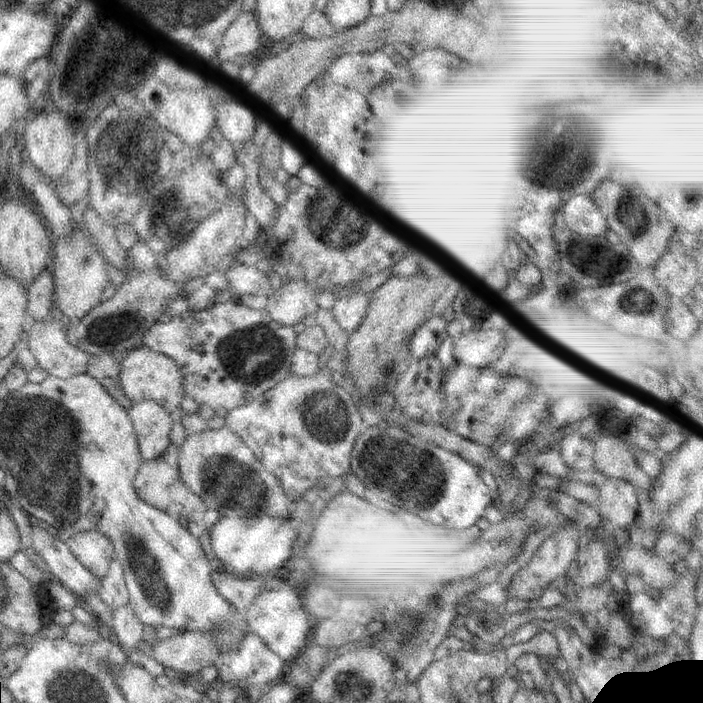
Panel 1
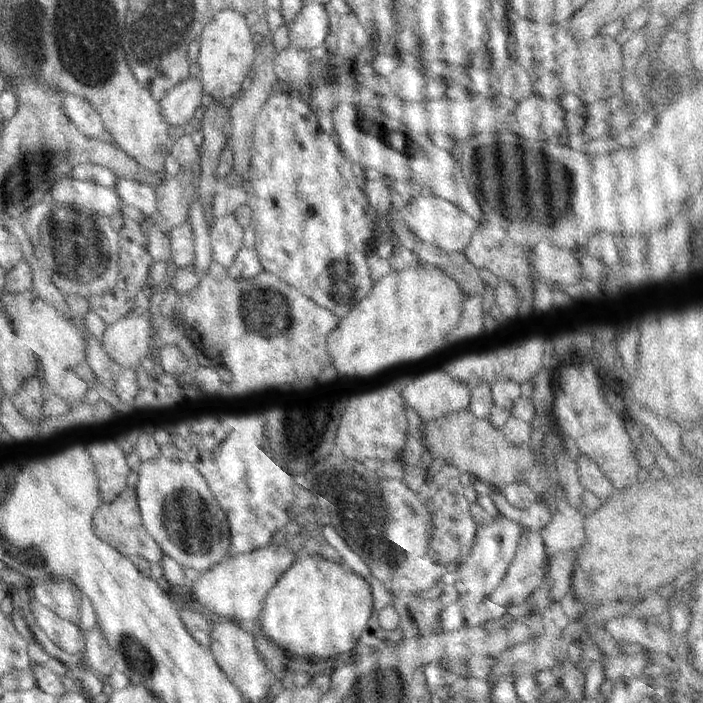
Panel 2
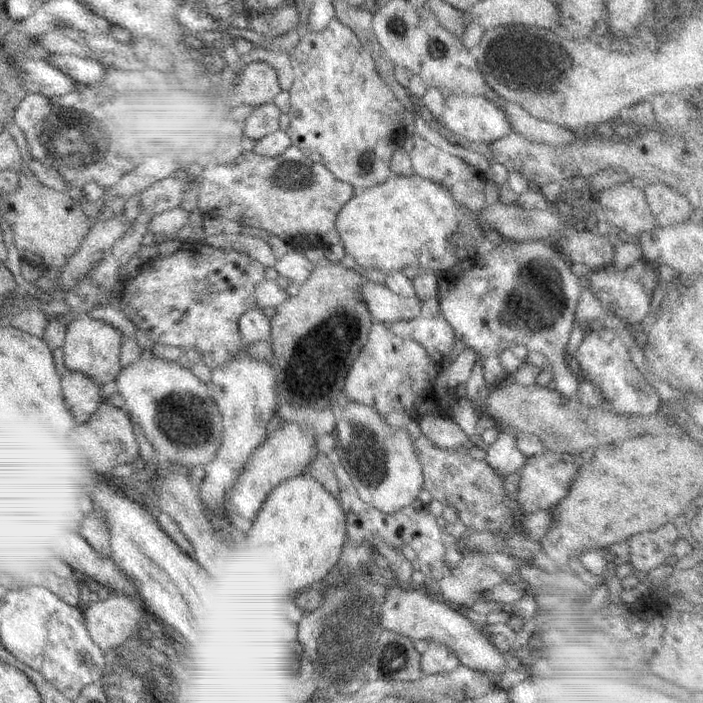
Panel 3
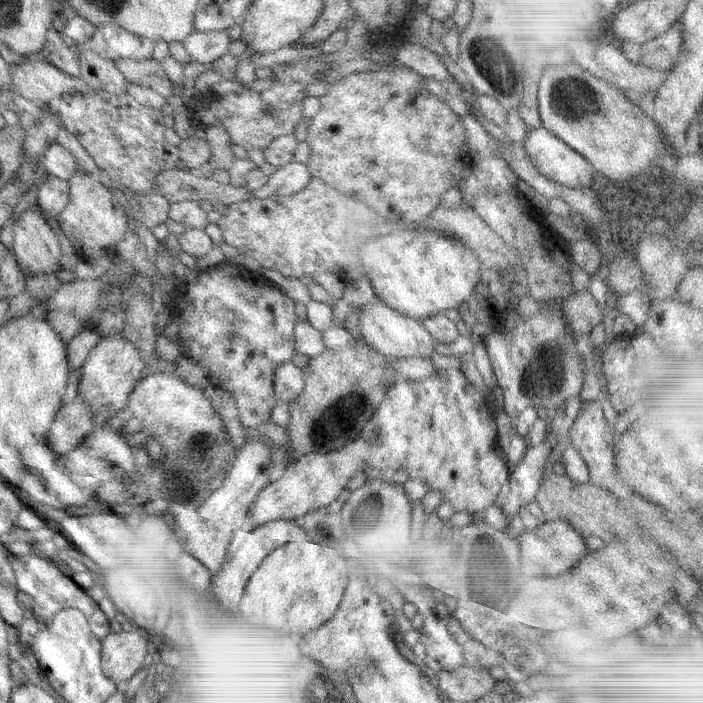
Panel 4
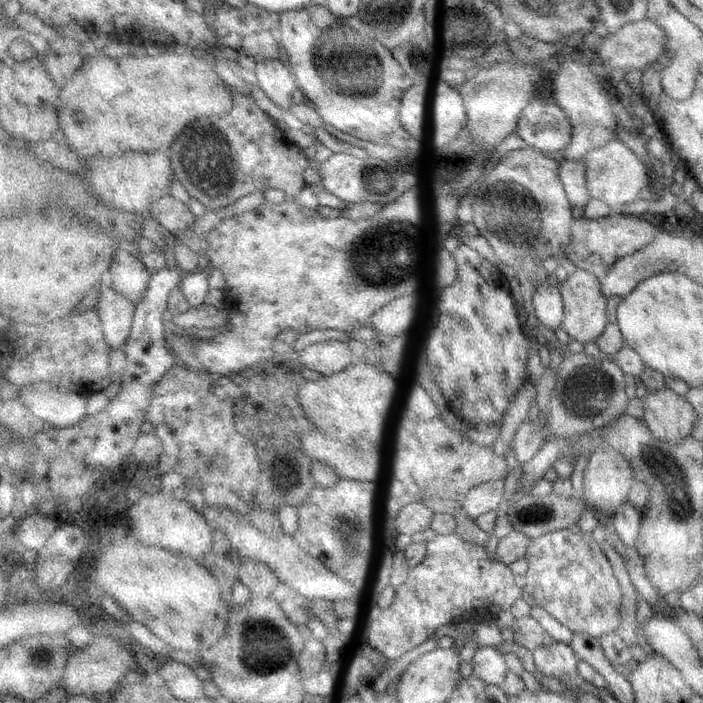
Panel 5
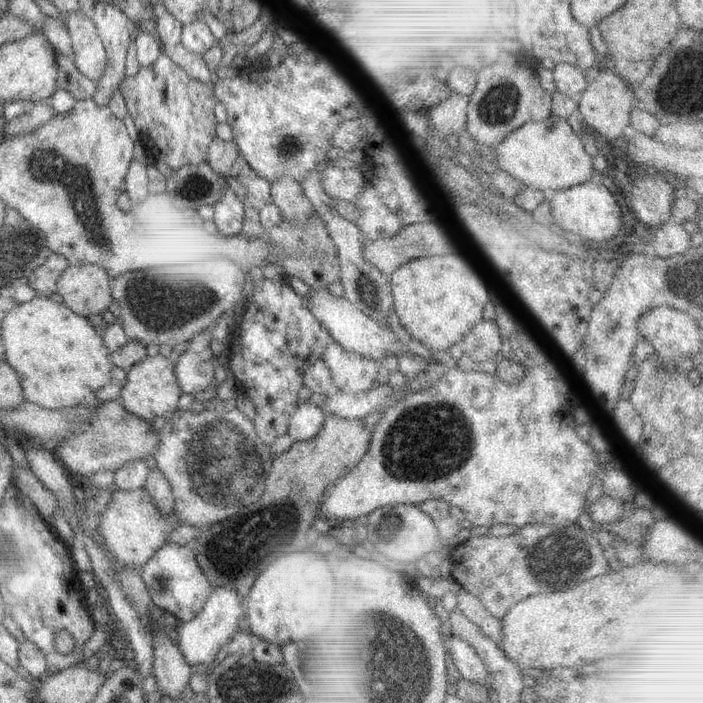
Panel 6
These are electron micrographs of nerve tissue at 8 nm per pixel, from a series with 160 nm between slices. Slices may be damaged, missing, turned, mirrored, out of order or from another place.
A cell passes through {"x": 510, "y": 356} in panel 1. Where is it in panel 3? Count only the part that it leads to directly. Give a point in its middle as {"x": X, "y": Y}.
{"x": 436, "y": 336}

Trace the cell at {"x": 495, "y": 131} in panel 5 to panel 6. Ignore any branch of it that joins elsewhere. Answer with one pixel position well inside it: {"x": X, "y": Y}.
{"x": 201, "y": 639}

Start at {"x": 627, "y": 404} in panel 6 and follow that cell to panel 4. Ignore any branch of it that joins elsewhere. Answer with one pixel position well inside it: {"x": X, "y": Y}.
{"x": 594, "y": 441}

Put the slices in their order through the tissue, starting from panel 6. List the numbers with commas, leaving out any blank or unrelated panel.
6, 5, 4, 3, 2, 1

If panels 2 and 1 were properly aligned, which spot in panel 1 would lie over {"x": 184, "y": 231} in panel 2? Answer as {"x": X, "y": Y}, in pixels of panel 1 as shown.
{"x": 258, "y": 139}

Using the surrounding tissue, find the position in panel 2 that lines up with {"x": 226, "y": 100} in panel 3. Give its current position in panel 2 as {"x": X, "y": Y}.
{"x": 194, "y": 207}

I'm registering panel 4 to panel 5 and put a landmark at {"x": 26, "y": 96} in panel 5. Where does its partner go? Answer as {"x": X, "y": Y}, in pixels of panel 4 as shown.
{"x": 679, "y": 613}

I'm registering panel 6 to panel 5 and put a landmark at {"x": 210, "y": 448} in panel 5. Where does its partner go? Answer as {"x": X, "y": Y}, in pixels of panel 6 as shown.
{"x": 527, "y": 277}

